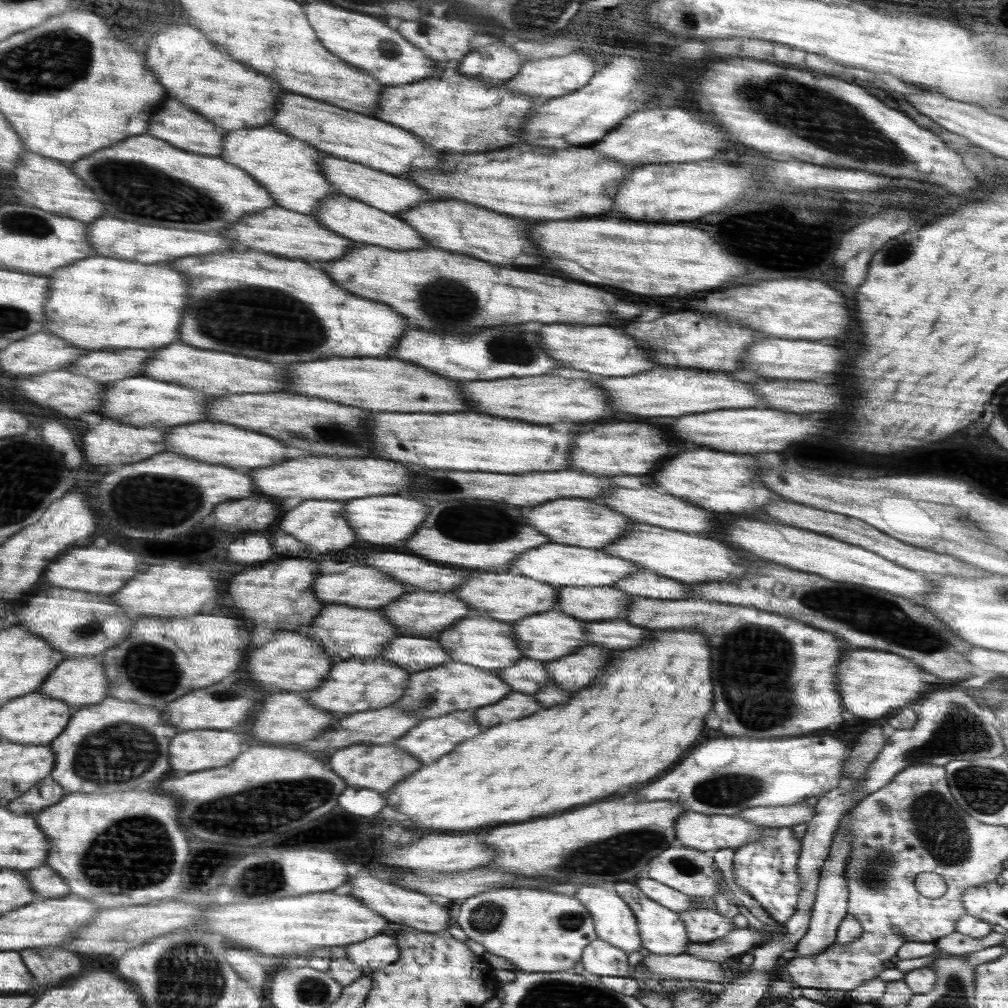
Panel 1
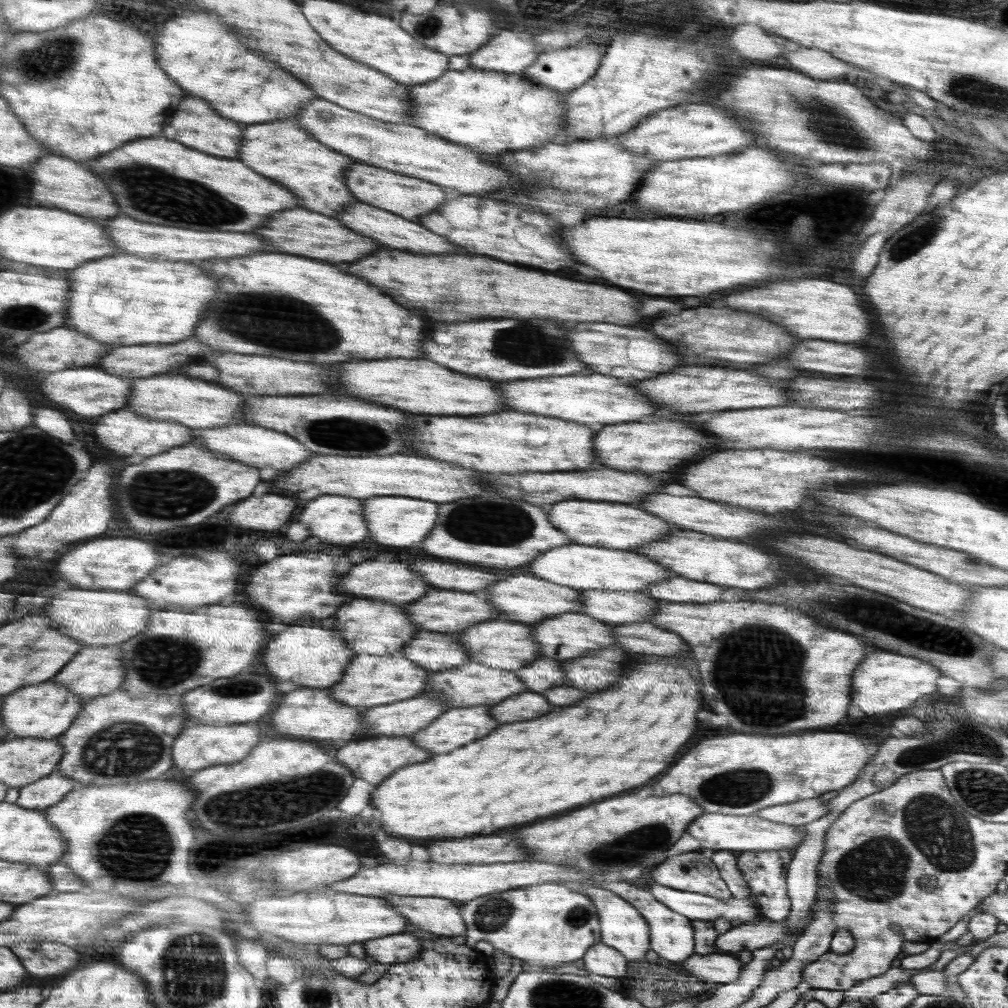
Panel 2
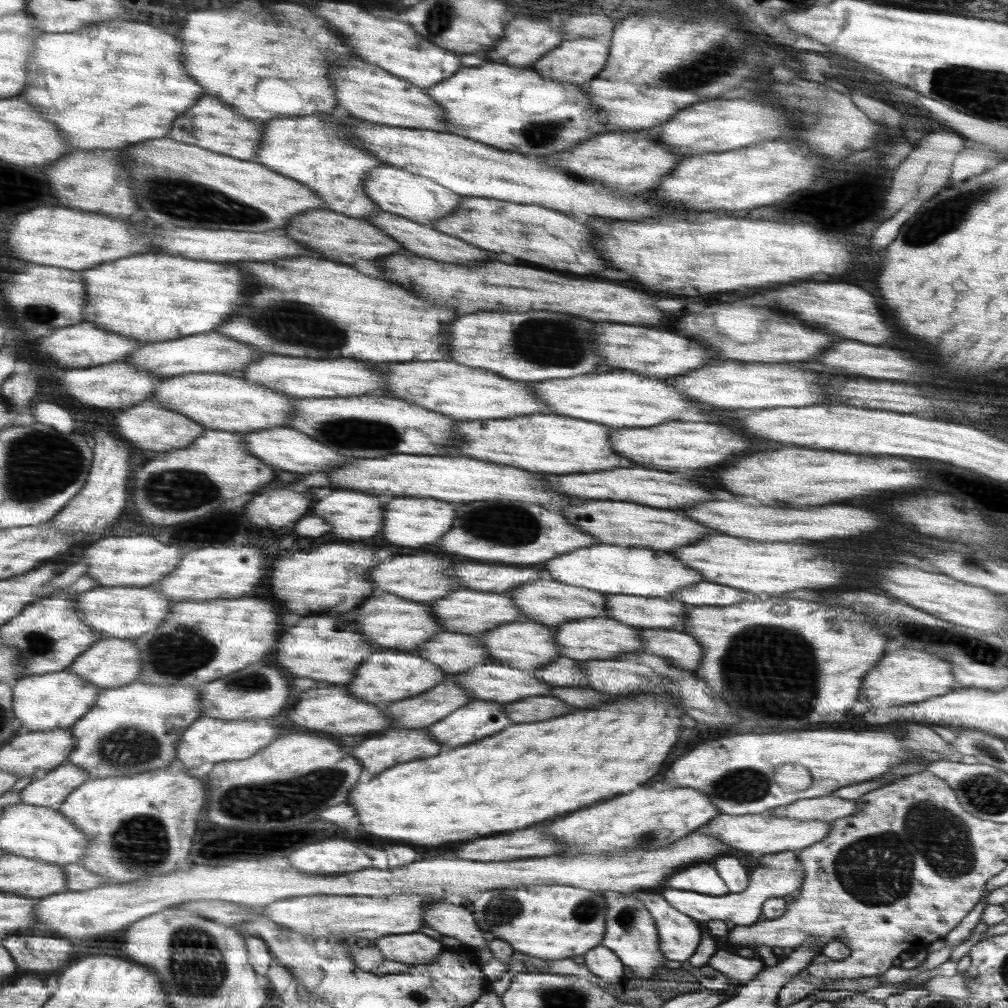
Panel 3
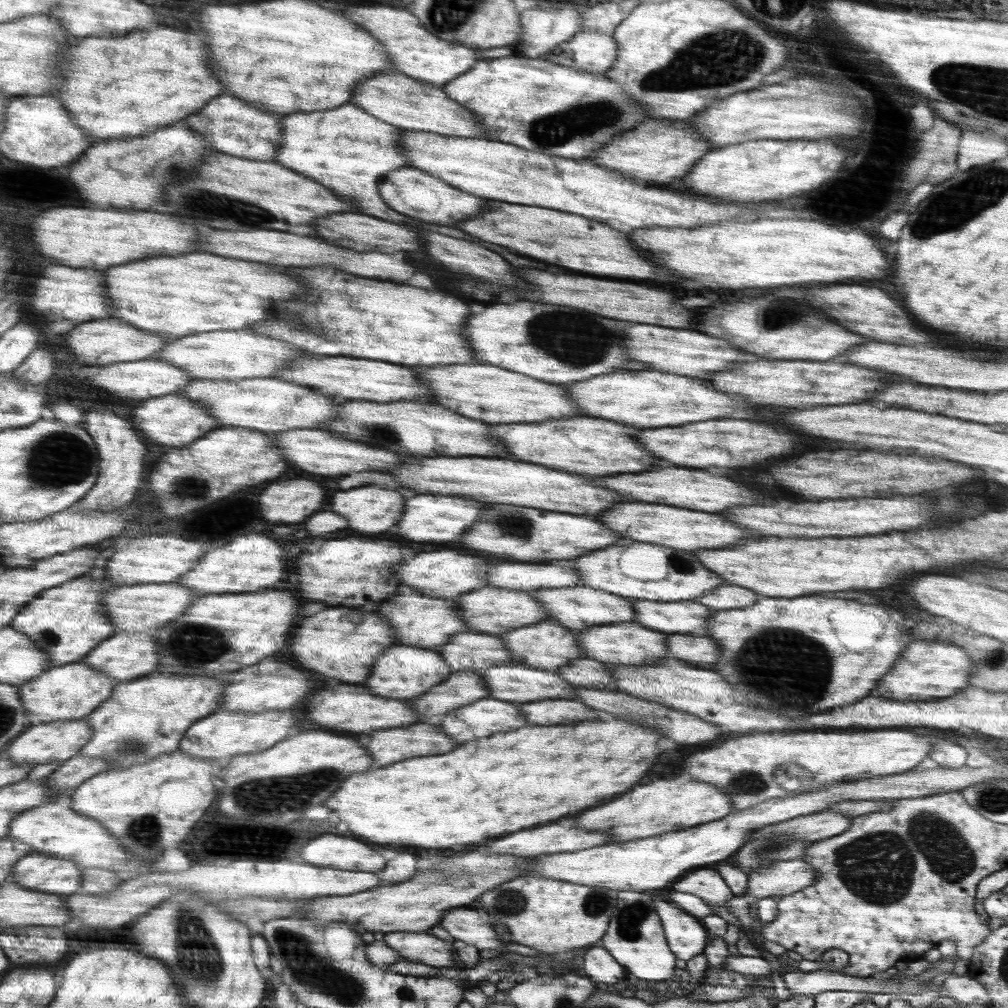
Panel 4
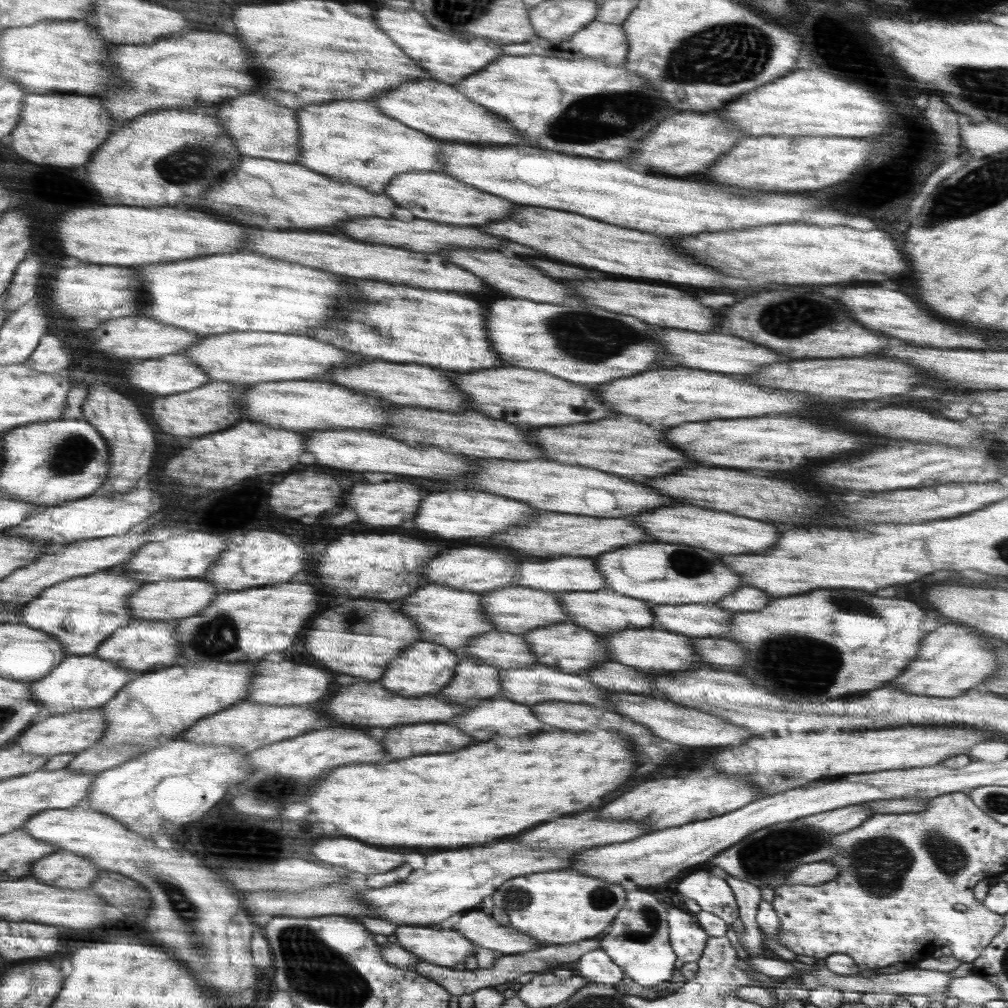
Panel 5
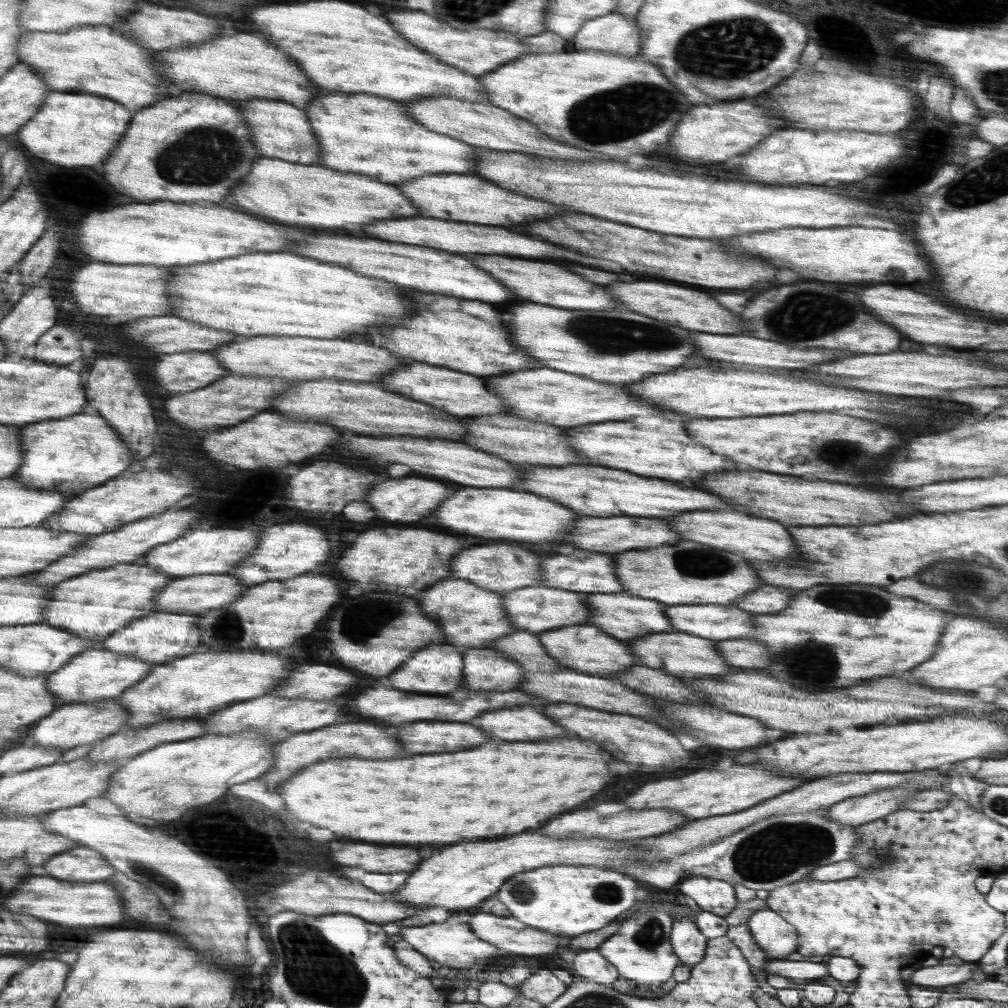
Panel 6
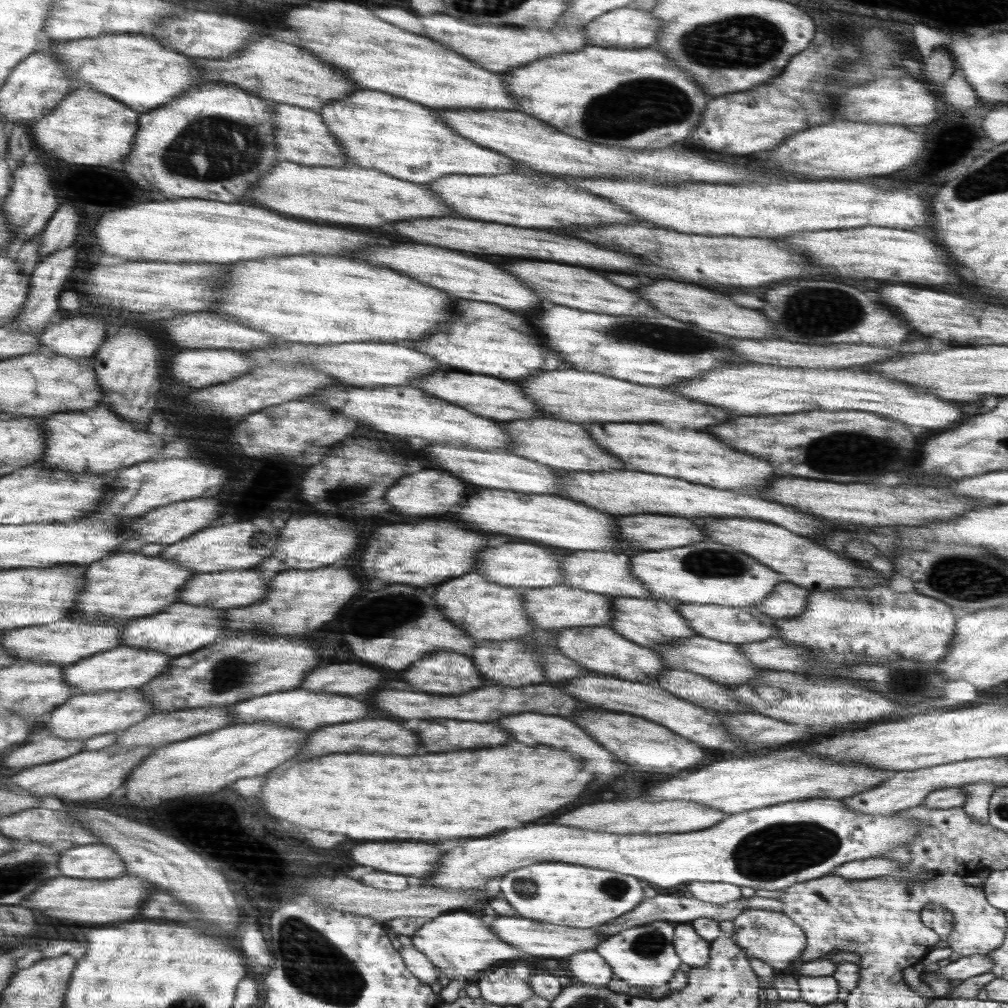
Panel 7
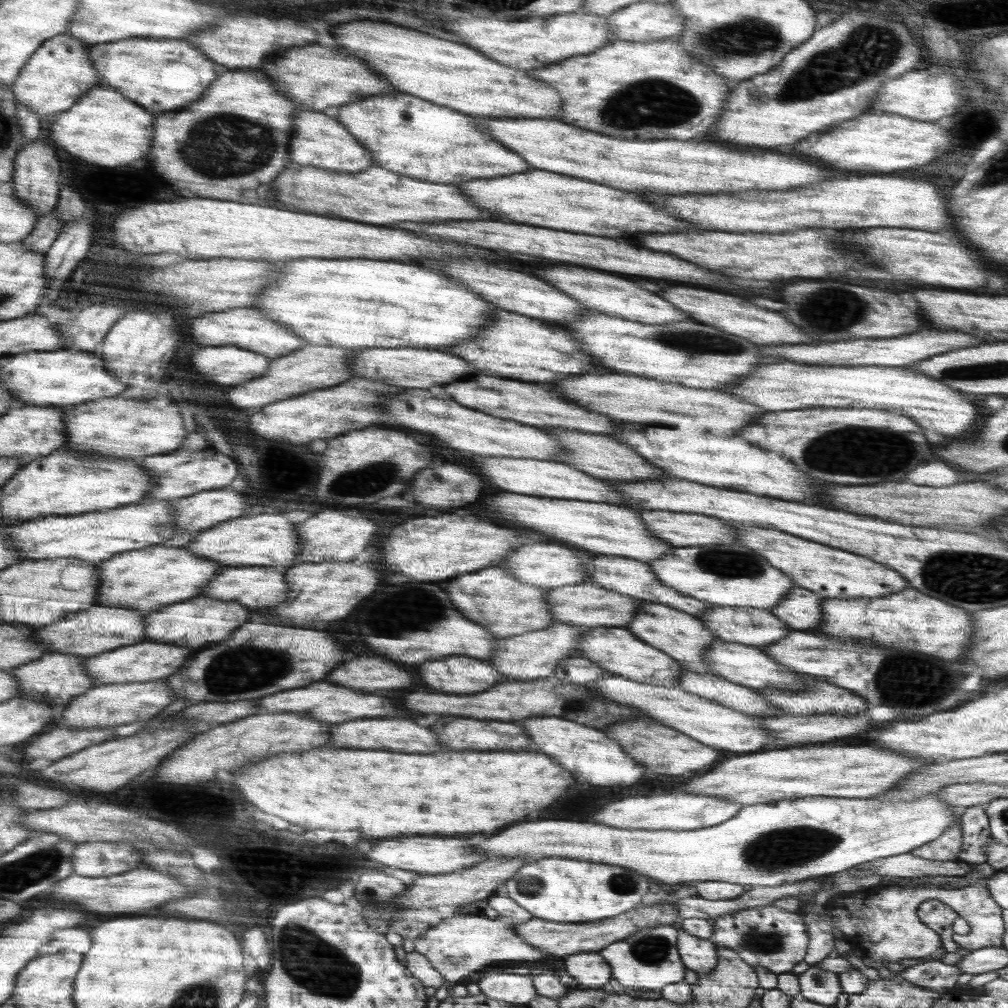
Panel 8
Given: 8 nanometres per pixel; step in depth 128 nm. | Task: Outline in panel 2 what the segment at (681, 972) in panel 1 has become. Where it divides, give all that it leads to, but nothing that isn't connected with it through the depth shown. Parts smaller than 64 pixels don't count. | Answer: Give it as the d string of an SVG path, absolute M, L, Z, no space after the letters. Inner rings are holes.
M695 952L694 958L690 958L690 962L682 962L682 966L692 972L690 978L694 980L711 981L723 985L737 981L744 964L738 958L730 956L730 953L715 952L702 956Z

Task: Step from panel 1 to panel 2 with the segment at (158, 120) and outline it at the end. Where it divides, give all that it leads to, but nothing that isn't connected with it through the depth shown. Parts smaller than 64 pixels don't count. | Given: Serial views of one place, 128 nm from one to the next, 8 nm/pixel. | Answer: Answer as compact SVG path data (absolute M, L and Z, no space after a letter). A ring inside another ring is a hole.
M194 96L194 98L186 100L186 106L182 106L182 110L178 110L178 114L174 116L174 122L170 122L170 126L166 126L166 136L182 142L186 146L206 150L210 154L222 154L226 158L240 158L242 130L244 130L244 126L240 122L224 118L222 114L218 114L218 110L212 108L212 104L206 98Z

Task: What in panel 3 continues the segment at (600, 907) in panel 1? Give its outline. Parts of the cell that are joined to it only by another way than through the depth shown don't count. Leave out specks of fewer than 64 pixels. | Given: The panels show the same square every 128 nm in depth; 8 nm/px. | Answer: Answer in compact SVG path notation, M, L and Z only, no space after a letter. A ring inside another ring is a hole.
M604 892L604 894L606 898L610 898L610 906L608 906L610 914L606 918L606 940L603 940L601 945L613 950L622 964L634 970L634 974L646 976L646 978L656 974L656 970L665 966L668 960L660 951L660 937L658 937L654 917L644 908L644 904L634 896L634 893L626 893L628 896L619 892Z

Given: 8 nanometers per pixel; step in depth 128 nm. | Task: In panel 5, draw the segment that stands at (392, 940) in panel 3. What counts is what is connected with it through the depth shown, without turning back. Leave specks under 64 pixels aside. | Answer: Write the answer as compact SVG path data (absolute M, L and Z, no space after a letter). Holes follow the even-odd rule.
M400 925L396 940L402 948L428 962L452 968L460 962L465 963L466 956L474 954L474 942L464 938L456 929L432 930L426 926Z

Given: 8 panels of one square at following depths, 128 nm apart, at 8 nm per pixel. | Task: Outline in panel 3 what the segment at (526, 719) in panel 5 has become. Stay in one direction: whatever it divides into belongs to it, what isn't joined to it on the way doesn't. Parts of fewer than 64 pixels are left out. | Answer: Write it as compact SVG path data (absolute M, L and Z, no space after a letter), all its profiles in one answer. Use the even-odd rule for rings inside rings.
M474 700L470 706L462 706L462 710L456 710L450 718L442 718L438 726L430 726L428 730L434 730L446 742L446 750L450 750L492 736L510 724L512 720L504 716L502 704Z

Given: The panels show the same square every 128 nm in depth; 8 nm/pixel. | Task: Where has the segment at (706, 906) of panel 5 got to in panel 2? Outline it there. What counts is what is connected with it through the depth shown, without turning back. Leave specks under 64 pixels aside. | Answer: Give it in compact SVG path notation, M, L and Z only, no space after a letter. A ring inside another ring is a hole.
M684 852L665 858L651 872L652 882L676 890L698 892L718 899L728 899L731 892L718 868L698 852Z

